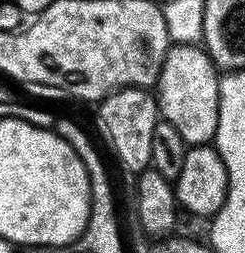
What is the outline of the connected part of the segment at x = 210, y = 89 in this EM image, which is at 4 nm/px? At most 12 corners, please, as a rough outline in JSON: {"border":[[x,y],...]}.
{"border":[[198,44],[161,67],[162,120],[187,147],[214,142],[220,70]]}

